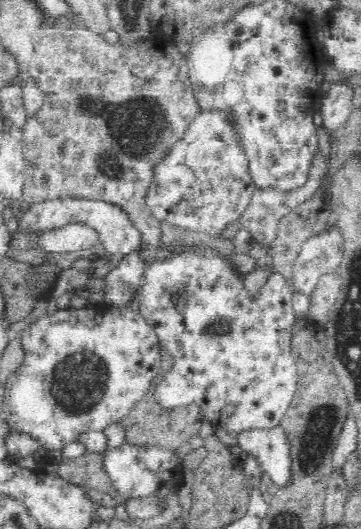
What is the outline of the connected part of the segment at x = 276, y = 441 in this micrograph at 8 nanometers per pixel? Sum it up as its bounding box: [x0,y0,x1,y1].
[235,426,291,487]

